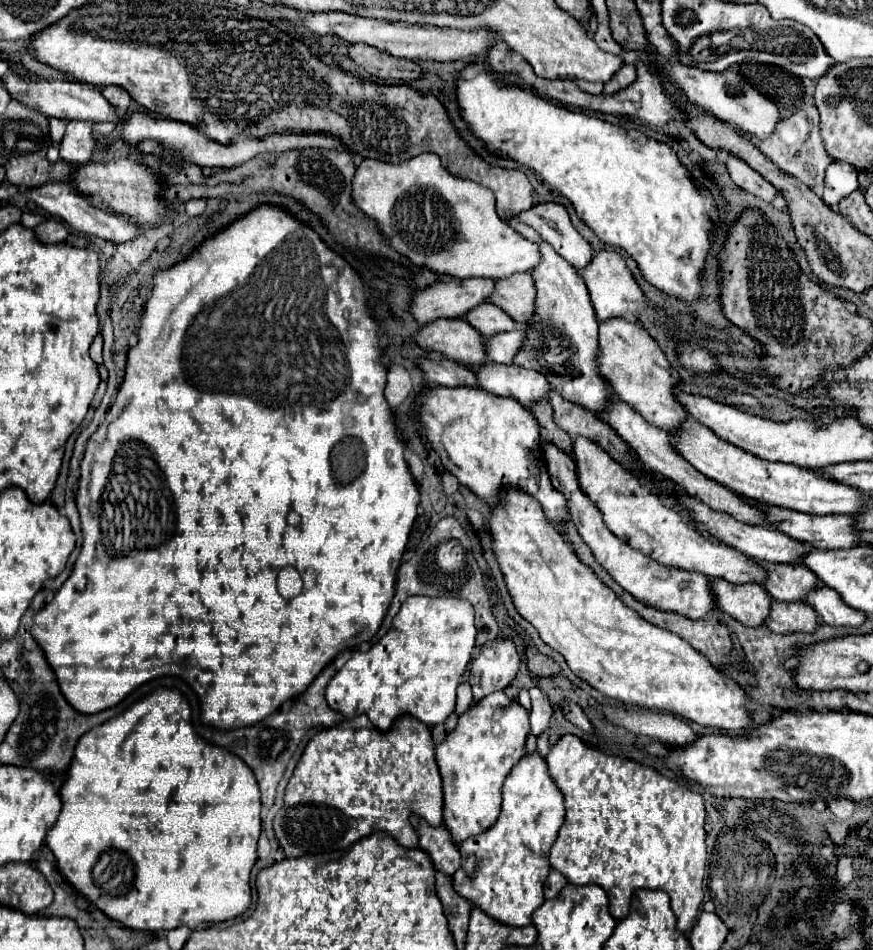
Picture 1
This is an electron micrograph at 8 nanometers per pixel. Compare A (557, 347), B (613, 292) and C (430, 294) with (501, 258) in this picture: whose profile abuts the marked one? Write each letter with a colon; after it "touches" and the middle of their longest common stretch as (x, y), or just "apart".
A: touches (530, 240)
B: apart
C: touches (473, 276)

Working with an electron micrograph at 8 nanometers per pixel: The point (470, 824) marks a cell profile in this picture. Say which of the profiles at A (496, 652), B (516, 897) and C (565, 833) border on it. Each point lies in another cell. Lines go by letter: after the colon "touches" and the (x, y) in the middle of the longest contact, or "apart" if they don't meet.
A: touches (488, 694)
B: touches (501, 802)
C: apart

